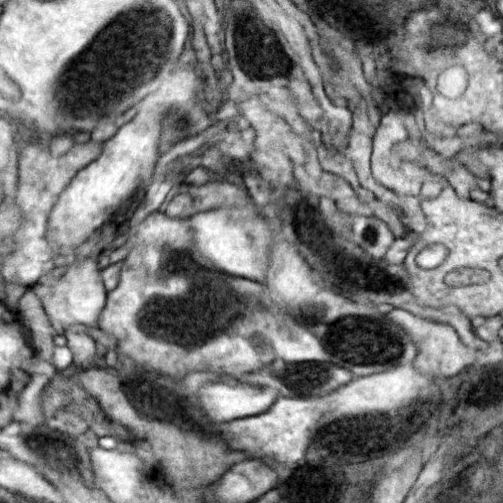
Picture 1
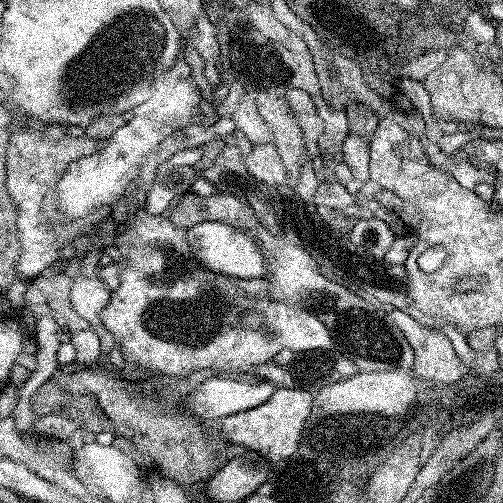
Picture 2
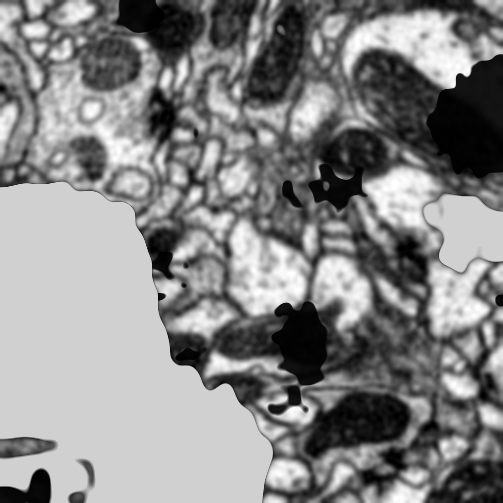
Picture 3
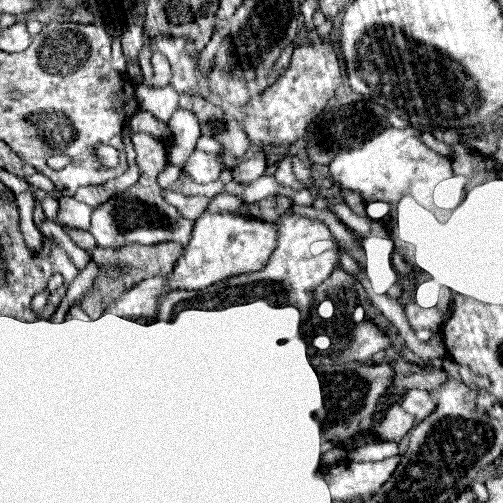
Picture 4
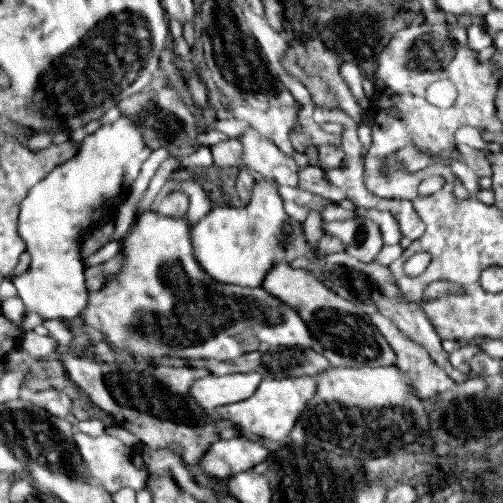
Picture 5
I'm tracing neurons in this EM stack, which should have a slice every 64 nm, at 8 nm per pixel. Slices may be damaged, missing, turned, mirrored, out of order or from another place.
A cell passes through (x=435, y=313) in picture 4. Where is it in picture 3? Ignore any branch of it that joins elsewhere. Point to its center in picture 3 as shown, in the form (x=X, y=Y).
(x=449, y=356)

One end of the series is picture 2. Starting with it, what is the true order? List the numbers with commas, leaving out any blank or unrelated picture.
2, 1, 5, 3, 4

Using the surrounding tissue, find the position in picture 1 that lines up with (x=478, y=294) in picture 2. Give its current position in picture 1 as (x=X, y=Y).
(x=480, y=286)

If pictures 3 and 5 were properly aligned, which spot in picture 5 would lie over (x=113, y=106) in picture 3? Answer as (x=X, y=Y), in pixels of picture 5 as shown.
(x=419, y=93)

